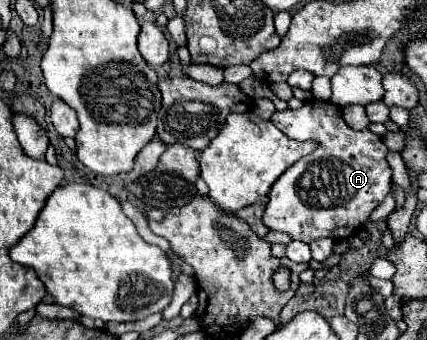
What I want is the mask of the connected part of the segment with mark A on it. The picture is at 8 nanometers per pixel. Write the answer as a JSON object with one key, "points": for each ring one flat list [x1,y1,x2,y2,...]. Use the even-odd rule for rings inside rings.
{"points":[[306,101,300,109,276,111,270,121,290,139,318,139,320,147,306,159,288,167,282,179,268,193,262,223,270,231,288,233,292,239,310,243,312,239,348,239,370,213,386,199,392,183,392,169,386,161,388,149,382,137,370,131,354,131,342,119,338,105,330,101]]}

